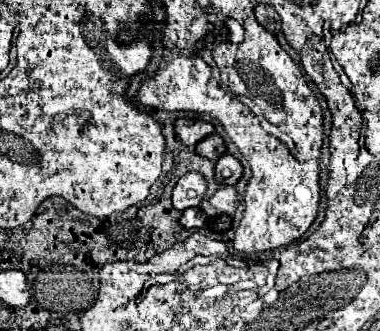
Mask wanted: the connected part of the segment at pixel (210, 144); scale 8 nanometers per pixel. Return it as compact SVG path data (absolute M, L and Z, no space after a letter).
M213 134L213 136L207 136L201 144L197 144L197 154L203 156L203 158L209 158L209 160L217 160L219 156L227 154L227 144L223 142L221 136Z

